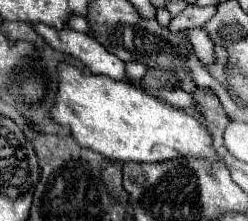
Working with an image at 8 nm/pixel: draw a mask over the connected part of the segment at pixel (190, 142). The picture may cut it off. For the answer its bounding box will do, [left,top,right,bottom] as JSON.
[51,65,223,163]

